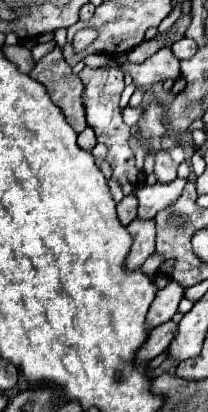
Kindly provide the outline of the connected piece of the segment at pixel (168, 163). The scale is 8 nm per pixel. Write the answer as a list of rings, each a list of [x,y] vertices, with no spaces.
[[[165,150],[155,154],[155,174],[159,182],[173,182],[177,178],[177,164],[167,156]]]

